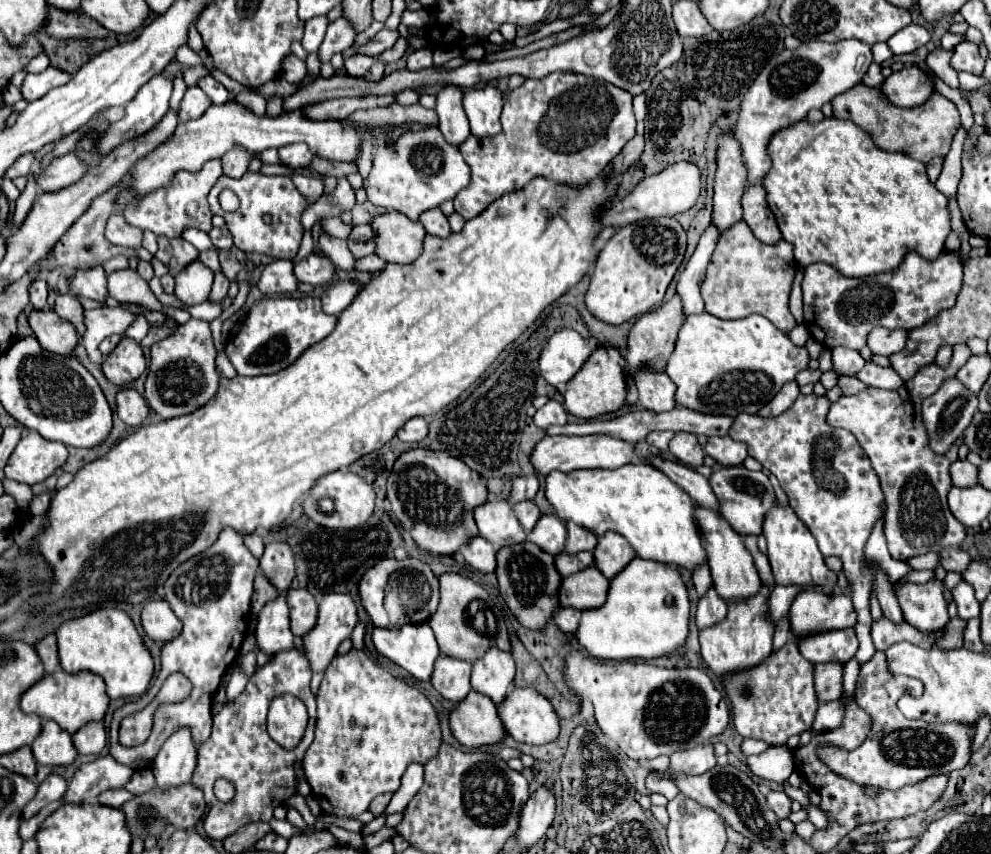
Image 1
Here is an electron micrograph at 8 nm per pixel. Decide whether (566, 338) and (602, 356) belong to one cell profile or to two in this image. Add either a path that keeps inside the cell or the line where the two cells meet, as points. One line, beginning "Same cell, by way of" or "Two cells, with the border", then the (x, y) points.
Two cells, with the border (562, 390), (577, 374), (577, 371), (580, 371), (583, 363), (591, 355), (593, 347)

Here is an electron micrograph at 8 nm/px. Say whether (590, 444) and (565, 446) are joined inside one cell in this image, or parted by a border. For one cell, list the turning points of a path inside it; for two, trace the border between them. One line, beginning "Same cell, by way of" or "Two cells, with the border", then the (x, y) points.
Same cell, by way of (577, 445)

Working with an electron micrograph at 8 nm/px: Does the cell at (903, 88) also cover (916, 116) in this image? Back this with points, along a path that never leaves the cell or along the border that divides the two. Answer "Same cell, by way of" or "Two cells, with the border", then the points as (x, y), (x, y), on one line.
Two cells, with the border (879, 88), (883, 97), (888, 99), (889, 103), (903, 109), (922, 105), (934, 93), (934, 90)

